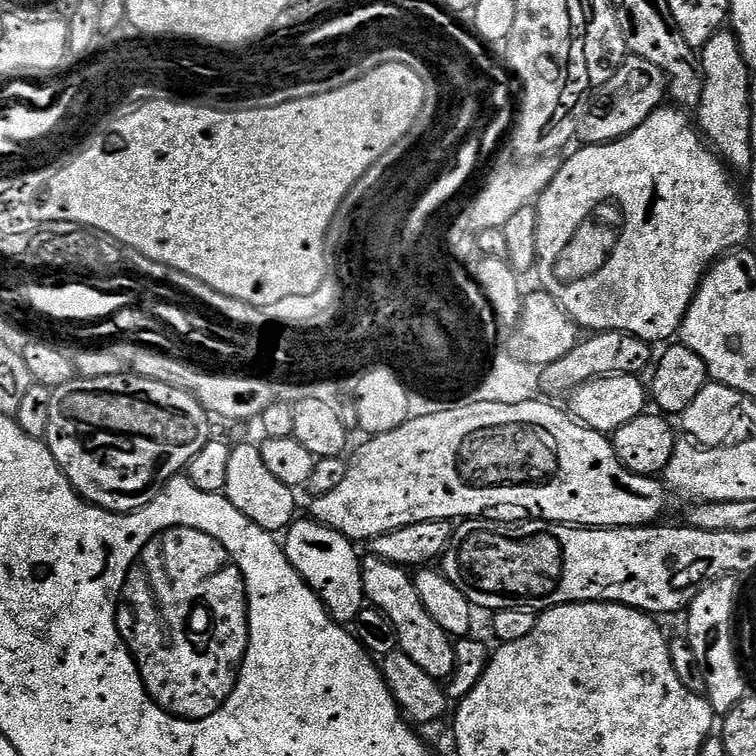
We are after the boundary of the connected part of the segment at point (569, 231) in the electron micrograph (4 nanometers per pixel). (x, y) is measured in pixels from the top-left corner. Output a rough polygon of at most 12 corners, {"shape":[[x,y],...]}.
{"shape":[[661,106],[535,201],[543,291],[671,341],[752,232],[733,173]]}

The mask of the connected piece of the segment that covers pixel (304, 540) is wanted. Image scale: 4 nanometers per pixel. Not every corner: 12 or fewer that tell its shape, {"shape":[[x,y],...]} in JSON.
{"shape":[[311,518],[288,561],[337,622],[366,607],[357,545]]}

